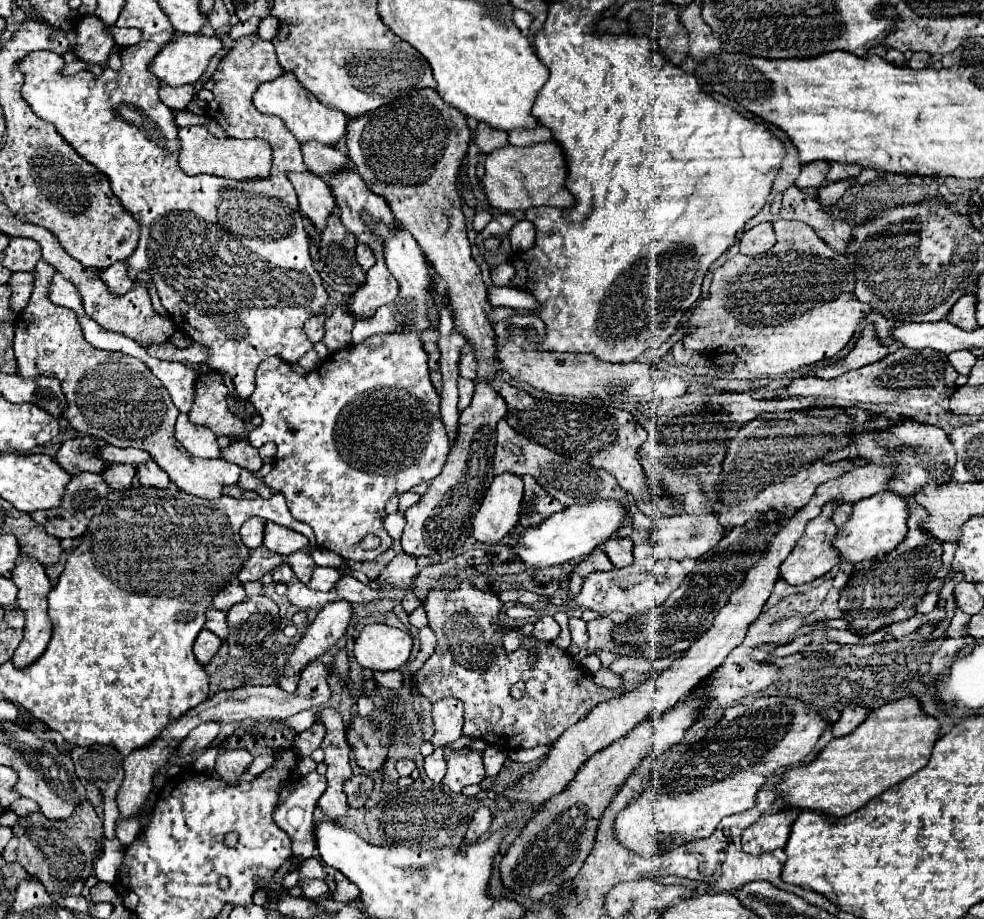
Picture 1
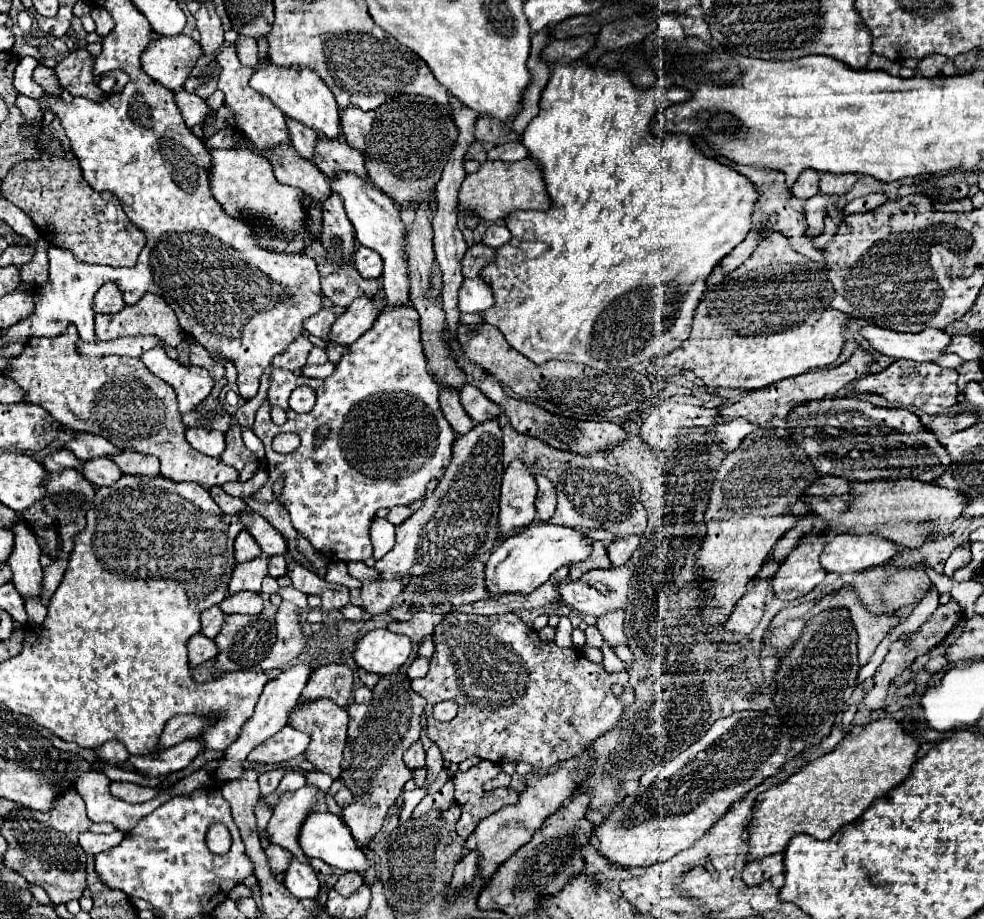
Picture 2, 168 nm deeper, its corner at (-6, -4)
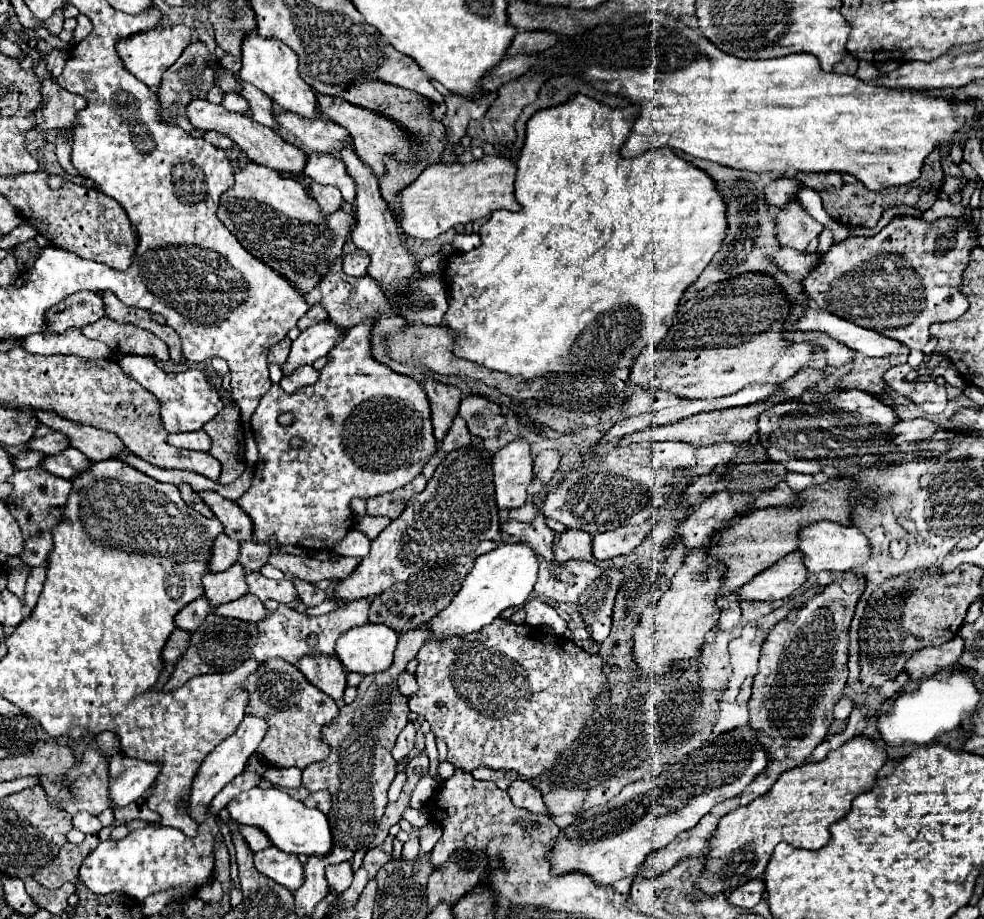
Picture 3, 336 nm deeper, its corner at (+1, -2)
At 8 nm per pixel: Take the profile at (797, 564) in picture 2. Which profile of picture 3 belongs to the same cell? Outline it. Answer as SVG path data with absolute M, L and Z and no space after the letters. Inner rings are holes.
M790 552L776 564L754 576L738 590L740 600L782 600L800 588L806 580L806 568L800 552Z

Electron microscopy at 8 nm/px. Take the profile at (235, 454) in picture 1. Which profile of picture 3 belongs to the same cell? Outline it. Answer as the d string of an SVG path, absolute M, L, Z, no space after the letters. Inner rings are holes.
M226 404L214 420L206 422L202 428L212 438L210 454L216 456L222 464L222 472L218 482L230 484L234 482L246 468L244 460L244 430L240 422L240 408L234 404Z

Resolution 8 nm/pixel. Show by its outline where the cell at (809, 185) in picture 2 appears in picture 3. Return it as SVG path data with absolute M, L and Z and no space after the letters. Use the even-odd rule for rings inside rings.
M778 178L774 182L770 182L764 190L762 196L766 200L768 206L776 206L782 208L786 206L790 200L796 198L796 190L798 190L798 180L796 178Z

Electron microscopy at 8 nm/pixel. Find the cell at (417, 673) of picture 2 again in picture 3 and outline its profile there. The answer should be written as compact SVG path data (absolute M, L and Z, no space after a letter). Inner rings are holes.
M402 672L402 676L398 676L398 690L402 696L410 698L414 696L414 692L418 692L418 684L416 684L416 678L408 672Z

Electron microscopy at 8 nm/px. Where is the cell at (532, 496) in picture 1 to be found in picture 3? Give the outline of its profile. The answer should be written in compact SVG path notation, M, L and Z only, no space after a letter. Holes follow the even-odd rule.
M544 450L540 452L536 458L534 458L534 476L542 482L542 484L548 484L554 476L554 472L558 470L558 464L560 464L560 452L556 450Z

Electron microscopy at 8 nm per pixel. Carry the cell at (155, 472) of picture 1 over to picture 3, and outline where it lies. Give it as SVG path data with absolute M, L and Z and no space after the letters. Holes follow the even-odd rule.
M32 410L32 414L36 416L36 420L40 420L40 424L66 434L70 444L76 450L84 452L90 460L114 458L116 452L126 450L124 444L118 440L118 436L114 436L106 430L98 430L94 426L86 426L86 424L66 420L58 414L54 414L52 410Z

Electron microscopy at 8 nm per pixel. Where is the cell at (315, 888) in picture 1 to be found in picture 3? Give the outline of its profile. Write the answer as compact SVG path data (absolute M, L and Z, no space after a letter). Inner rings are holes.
M270 846L254 854L254 866L260 874L272 878L274 882L286 886L288 890L298 890L304 882L304 868L294 854L286 854L276 846Z

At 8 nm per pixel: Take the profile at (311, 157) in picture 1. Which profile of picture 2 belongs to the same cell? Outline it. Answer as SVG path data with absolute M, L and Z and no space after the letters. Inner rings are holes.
M287 120L287 126L289 126L293 148L297 150L297 154L301 158L313 160L313 152L315 152L315 144L319 140L319 134L315 130L309 130L307 126L301 126L301 122Z

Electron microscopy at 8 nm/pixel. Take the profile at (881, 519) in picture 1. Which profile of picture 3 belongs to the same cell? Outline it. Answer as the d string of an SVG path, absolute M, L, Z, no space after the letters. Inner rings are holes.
M822 520L800 530L798 552L802 552L804 566L808 572L822 572L822 570L848 572L848 570L856 570L870 558L870 542L854 526L844 526Z

